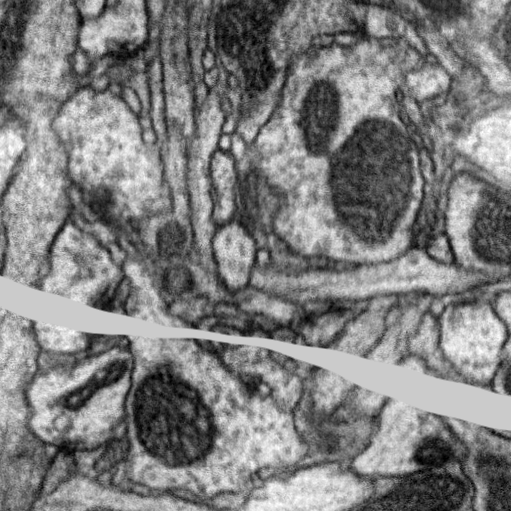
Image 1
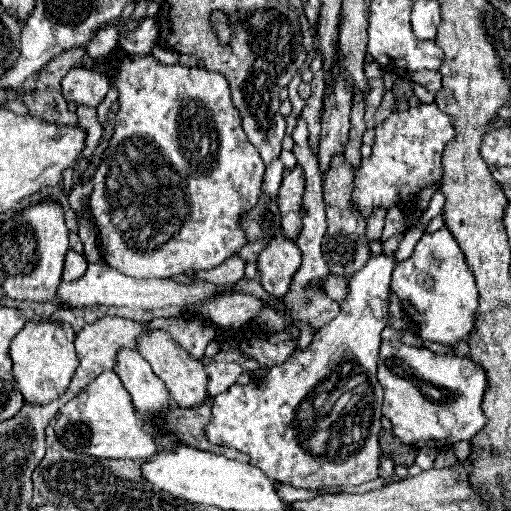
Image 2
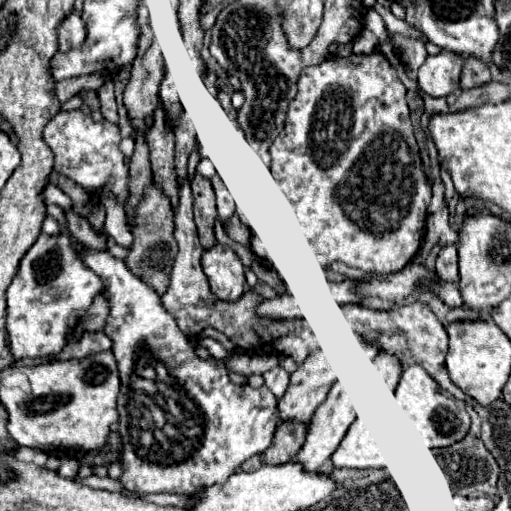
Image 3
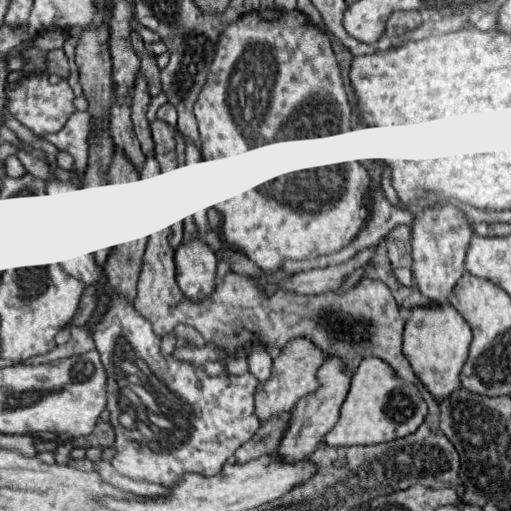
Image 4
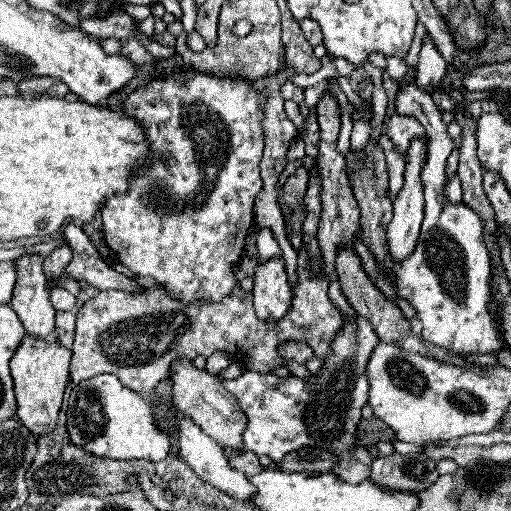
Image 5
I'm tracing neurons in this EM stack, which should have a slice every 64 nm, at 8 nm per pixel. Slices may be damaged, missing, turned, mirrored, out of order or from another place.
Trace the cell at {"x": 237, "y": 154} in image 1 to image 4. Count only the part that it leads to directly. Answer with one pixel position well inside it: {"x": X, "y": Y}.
{"x": 193, "y": 157}

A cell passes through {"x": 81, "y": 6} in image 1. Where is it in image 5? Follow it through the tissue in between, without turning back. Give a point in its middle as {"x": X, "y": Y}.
{"x": 432, "y": 68}

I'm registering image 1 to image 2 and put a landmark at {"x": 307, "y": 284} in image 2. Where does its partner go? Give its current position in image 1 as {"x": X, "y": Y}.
{"x": 205, "y": 277}

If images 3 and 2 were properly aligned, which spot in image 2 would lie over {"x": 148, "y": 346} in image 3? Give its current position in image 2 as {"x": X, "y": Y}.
{"x": 351, "y": 341}

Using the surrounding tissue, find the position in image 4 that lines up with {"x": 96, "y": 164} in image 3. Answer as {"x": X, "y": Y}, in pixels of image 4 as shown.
{"x": 56, "y": 119}

